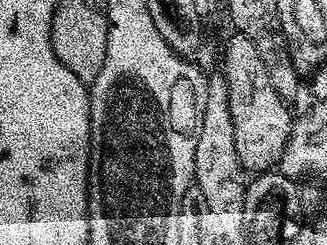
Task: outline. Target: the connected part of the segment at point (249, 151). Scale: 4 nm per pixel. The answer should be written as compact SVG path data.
M237 31L230 33L227 46L223 52L223 75L229 86L229 114L233 114L233 135L237 142L237 158L241 158L241 166L251 174L262 174L270 172L278 165L279 159L283 157L285 146L291 137L291 126L293 115L289 109L288 101L273 90L273 81L269 79L269 73L265 70L265 61L261 58L257 45L245 34Z

